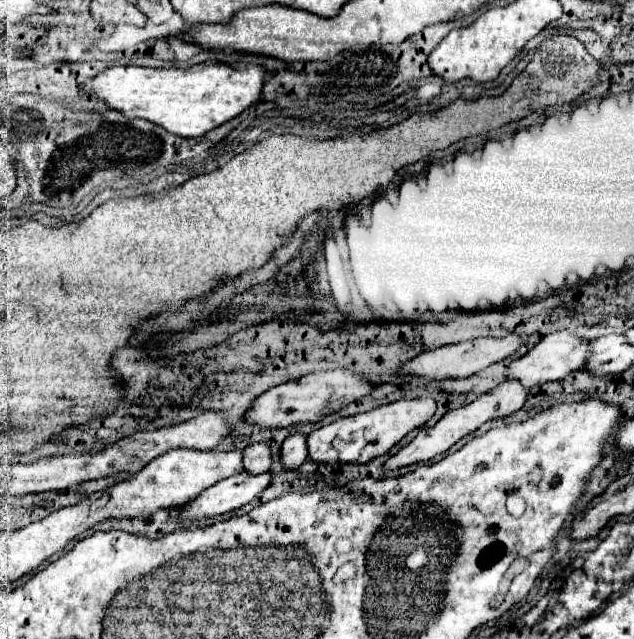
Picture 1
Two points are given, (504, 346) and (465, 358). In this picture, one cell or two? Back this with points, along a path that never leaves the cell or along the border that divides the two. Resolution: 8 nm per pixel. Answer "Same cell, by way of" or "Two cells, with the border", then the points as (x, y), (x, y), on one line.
Same cell, by way of (484, 348)

